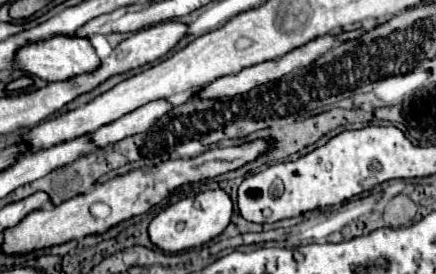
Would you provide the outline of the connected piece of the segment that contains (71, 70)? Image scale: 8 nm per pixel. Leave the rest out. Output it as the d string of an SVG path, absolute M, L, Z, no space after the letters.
M52 37L50 41L28 45L28 47L18 51L16 61L20 63L20 69L24 69L24 71L28 71L44 81L62 81L62 79L68 79L72 75L92 71L100 65L100 59L96 57L90 41L80 39L80 37L64 37L64 39Z

